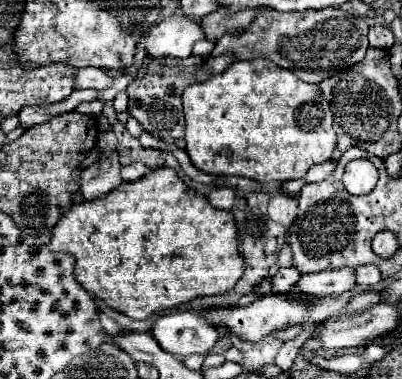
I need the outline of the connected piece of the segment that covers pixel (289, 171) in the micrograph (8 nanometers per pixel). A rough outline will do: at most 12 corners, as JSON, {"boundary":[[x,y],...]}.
{"boundary":[[264,58],[182,92],[206,174],[304,178],[332,158],[316,84]]}

